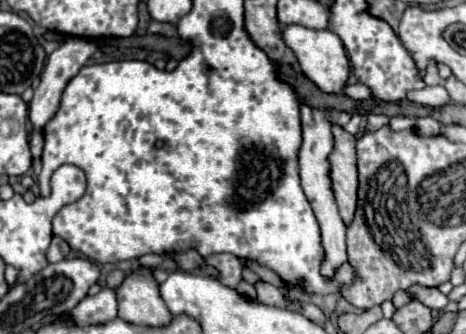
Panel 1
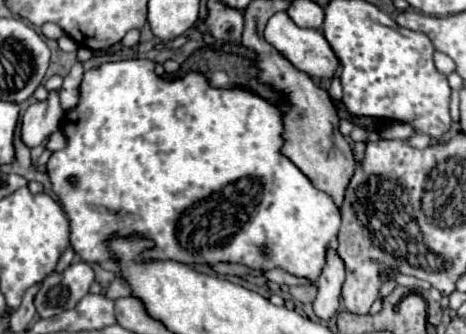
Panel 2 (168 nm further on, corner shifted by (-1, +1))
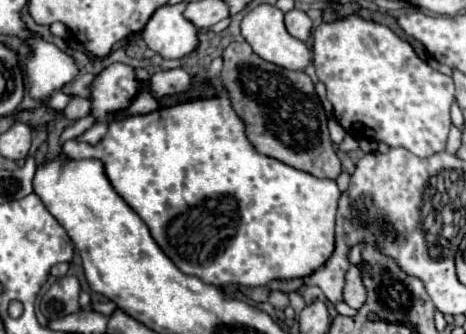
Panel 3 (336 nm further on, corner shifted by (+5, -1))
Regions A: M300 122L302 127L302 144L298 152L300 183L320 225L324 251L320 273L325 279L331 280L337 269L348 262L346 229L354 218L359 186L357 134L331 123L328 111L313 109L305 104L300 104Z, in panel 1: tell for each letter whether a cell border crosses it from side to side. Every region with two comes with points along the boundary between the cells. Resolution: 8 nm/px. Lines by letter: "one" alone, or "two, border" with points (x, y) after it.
A: two, border (331, 123), (333, 144), (326, 157), (328, 176), (338, 214), (346, 225)

